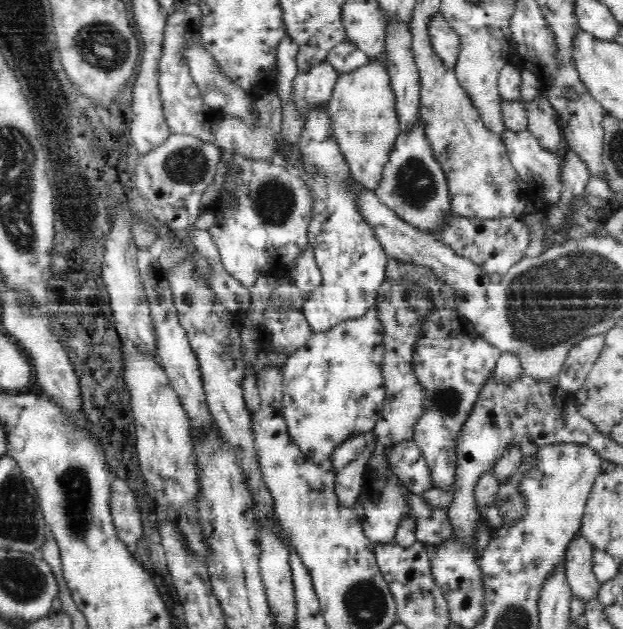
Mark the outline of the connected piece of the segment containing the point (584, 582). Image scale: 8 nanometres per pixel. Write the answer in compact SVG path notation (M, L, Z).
M579 532L568 544L564 560L564 577L572 594L585 602L598 592L598 583L594 574L594 558L597 554L595 544Z

